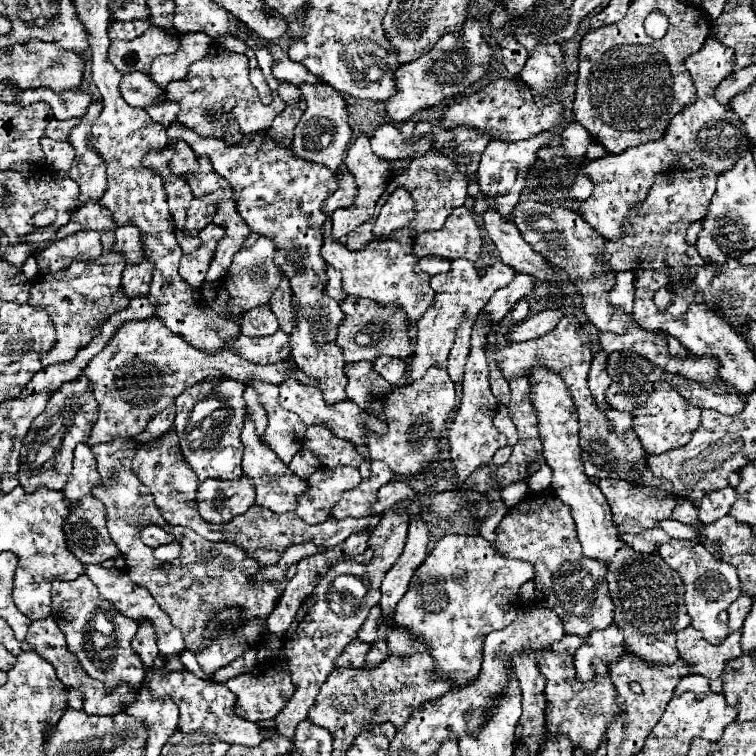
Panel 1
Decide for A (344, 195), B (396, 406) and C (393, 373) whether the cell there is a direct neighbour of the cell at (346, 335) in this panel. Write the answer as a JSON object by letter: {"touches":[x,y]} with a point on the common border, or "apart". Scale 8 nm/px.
{"A":"apart","B":"apart","C":{"touches":[391,357]}}

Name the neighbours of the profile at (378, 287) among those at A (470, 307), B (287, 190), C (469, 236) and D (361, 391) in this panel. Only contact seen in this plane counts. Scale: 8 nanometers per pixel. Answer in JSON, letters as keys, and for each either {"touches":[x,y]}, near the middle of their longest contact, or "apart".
{"A":{"touches":[425,311]},"B":{"touches":[321,254]},"C":{"touches":[414,252]},"D":"apart"}

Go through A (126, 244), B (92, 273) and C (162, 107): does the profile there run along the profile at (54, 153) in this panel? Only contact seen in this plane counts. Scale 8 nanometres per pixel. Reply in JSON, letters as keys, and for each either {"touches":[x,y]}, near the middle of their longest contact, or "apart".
{"A":"apart","B":"apart","C":"apart"}

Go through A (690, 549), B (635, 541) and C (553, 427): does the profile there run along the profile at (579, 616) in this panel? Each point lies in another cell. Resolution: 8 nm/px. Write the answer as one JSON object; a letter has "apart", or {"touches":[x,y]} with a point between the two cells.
{"A":"apart","B":"apart","C":{"touches":[586,555]}}

